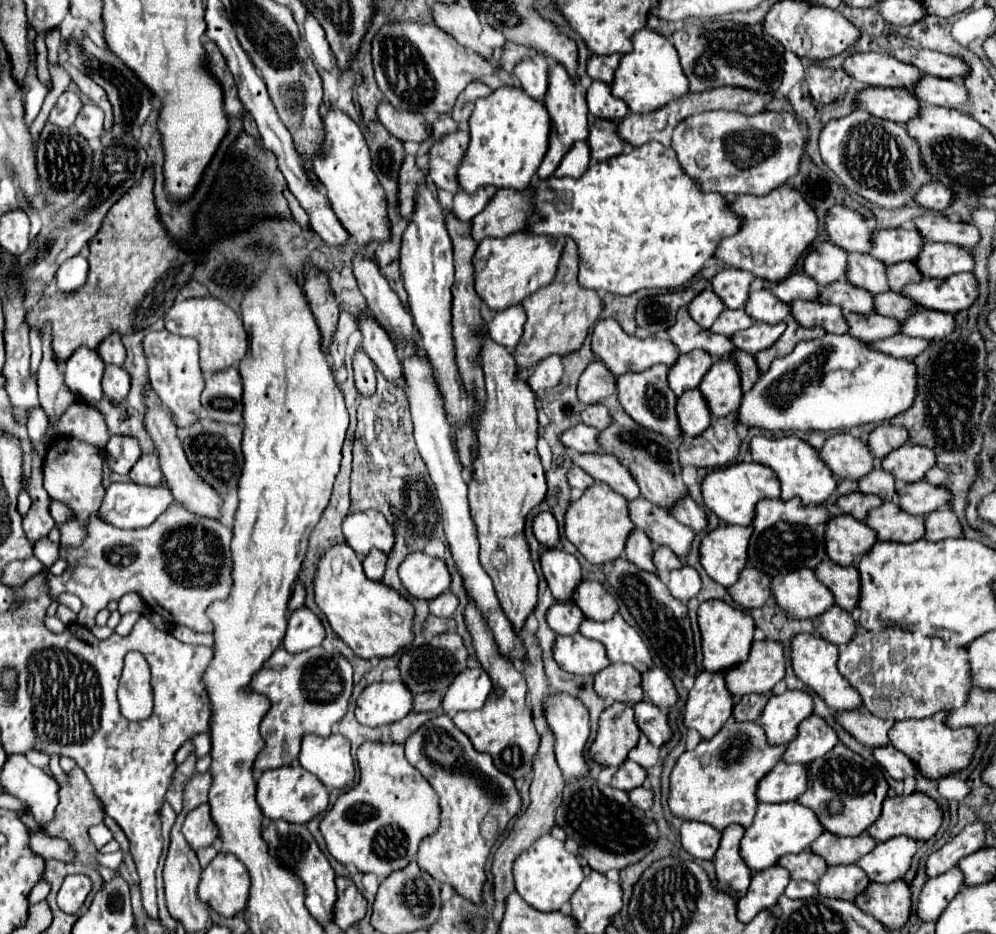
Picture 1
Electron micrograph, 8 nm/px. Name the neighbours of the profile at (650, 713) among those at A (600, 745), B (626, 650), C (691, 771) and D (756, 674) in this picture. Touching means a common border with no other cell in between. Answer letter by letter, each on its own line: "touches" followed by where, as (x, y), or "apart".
A: touches (635, 720)
B: apart
C: apart
D: apart

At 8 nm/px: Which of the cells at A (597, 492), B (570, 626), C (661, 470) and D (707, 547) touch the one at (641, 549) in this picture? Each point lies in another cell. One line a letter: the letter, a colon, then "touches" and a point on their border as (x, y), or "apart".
A: touches (625, 540)
B: apart
C: apart
D: apart

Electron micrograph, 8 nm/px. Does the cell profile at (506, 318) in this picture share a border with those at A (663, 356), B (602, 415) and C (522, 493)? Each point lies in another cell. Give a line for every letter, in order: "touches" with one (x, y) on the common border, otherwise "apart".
A: apart
B: apart
C: touches (498, 343)

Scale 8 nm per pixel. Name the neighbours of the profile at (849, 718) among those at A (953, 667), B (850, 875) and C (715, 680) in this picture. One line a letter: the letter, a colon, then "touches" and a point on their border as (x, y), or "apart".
A: touches (876, 716)
B: apart
C: apart

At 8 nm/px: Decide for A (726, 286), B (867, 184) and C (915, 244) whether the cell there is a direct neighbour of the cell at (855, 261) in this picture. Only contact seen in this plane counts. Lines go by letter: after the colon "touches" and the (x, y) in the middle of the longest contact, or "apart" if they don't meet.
A: apart
B: apart
C: touches (876, 259)

